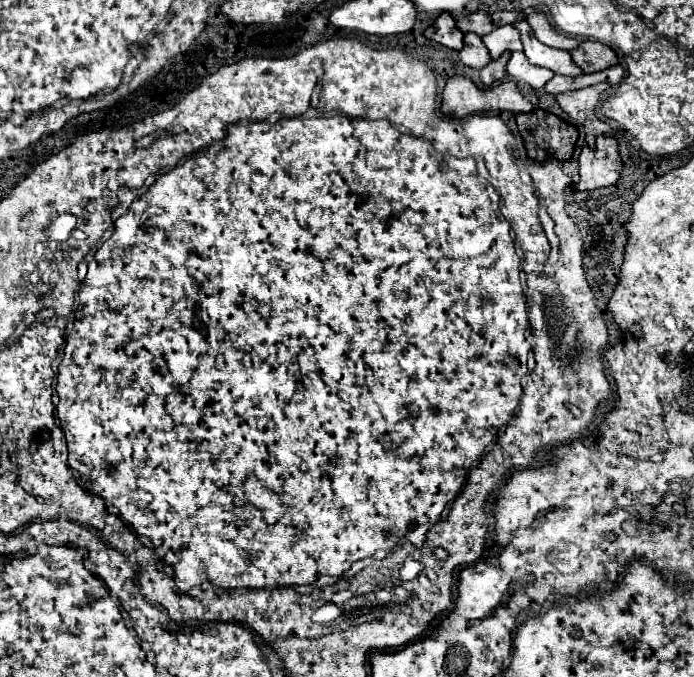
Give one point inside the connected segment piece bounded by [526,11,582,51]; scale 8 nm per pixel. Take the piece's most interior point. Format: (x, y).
(544, 32)

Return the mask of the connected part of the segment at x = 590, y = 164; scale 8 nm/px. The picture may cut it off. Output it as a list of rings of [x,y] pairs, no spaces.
[[[598,137],[596,149],[582,147],[580,153],[580,191],[614,185],[622,171],[622,157],[614,137]]]

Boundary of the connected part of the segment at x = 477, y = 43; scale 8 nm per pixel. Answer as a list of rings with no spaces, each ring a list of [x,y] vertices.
[[[466,33],[464,35],[464,47],[460,51],[460,59],[464,65],[474,67],[474,69],[482,69],[486,67],[486,63],[492,59],[486,45],[482,43],[482,39],[476,33]]]

